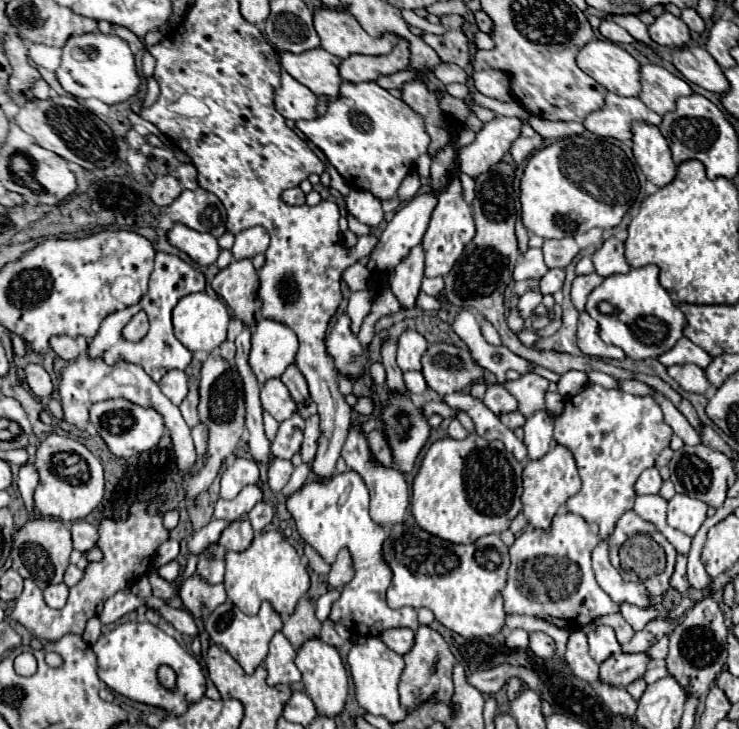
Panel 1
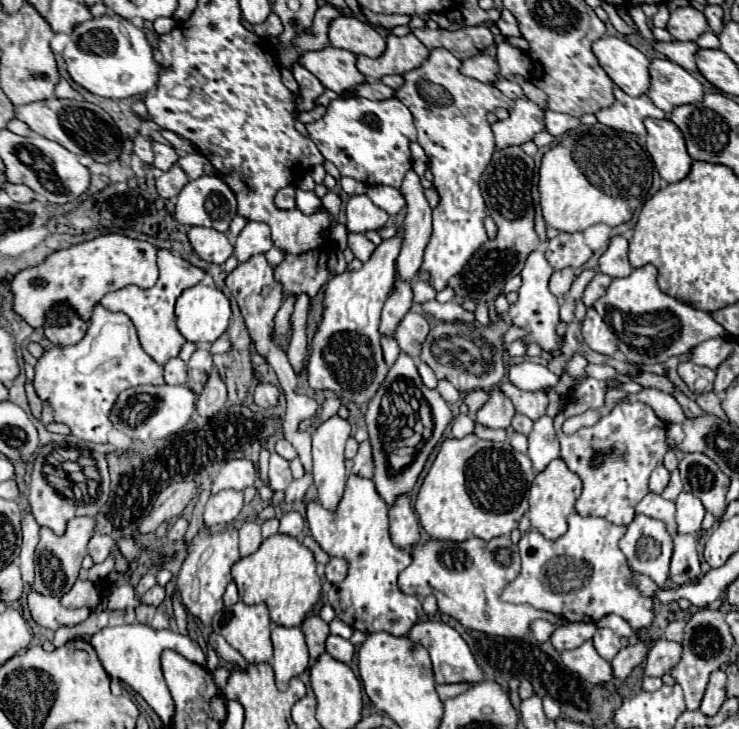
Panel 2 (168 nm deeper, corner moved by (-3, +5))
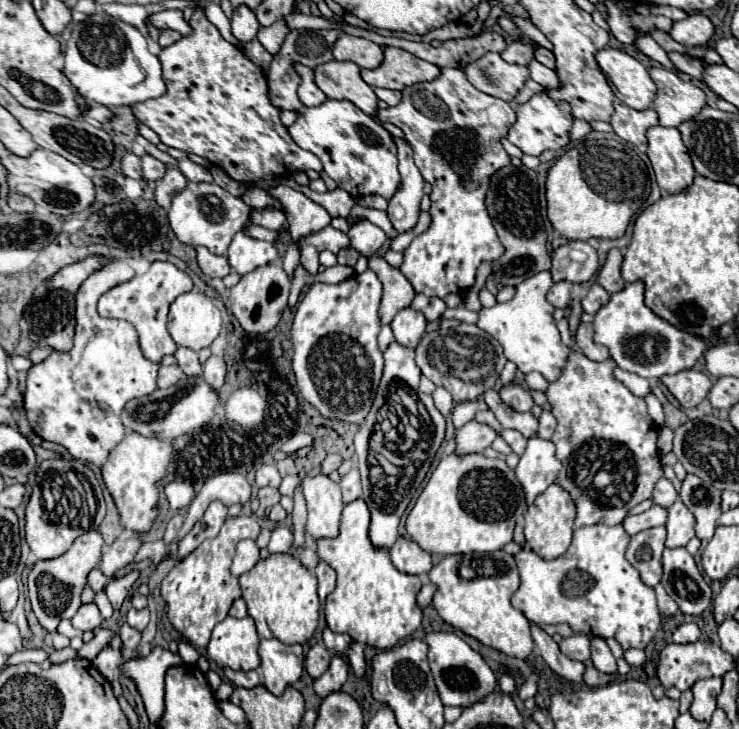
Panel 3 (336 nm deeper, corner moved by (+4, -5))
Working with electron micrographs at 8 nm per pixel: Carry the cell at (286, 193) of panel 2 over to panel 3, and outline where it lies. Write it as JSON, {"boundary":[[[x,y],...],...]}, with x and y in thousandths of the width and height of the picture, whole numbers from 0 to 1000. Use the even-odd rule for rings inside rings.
{"boundary":[[[364,284],[364,287],[345,287],[340,295],[340,303],[348,309],[356,309],[359,314],[369,314],[375,317],[378,311],[386,309],[386,295],[383,289],[378,289],[375,284]]]}

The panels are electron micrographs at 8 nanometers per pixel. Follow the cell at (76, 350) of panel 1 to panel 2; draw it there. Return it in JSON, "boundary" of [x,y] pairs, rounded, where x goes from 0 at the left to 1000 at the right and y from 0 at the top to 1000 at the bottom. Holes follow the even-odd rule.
{"boundary":[[[76,416],[62,429],[57,451],[73,473],[103,473],[114,462],[119,440],[114,440],[95,416]]]}

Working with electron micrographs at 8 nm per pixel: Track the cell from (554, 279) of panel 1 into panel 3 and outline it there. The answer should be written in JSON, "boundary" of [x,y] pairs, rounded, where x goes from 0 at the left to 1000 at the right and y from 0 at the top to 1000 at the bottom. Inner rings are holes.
{"boundary":[[[767,385],[748,388],[748,394],[746,394],[746,396],[743,396],[743,402],[740,402],[740,413],[743,413],[748,421],[767,424],[767,421],[770,421],[770,416],[773,416],[770,399],[773,399],[773,388],[767,388]]]}

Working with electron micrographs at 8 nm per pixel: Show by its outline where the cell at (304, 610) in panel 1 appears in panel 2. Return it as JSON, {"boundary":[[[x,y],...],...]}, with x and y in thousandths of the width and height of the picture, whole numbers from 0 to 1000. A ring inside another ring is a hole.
{"boundary":[[[414,846],[414,852],[409,855],[409,863],[414,868],[414,885],[419,890],[419,901],[430,904],[441,890],[438,882],[444,877],[444,855],[438,855],[433,846]]]}

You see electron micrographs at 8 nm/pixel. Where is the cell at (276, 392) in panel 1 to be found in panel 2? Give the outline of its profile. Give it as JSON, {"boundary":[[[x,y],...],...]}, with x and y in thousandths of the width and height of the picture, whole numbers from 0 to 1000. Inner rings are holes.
{"boundary":[[[349,525],[346,534],[344,534],[341,547],[349,558],[365,558],[376,550],[376,534],[365,525]]]}

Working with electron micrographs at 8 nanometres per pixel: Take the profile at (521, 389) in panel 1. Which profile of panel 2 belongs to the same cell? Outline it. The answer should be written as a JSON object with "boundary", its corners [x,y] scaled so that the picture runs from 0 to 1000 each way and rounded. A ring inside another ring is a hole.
{"boundary":[[[682,523],[677,528],[677,536],[696,553],[696,561],[712,572],[717,572],[720,578],[731,575],[739,564],[742,556],[742,545],[736,536],[728,539],[717,539],[717,536],[704,536],[701,531],[690,528],[690,523]]]}

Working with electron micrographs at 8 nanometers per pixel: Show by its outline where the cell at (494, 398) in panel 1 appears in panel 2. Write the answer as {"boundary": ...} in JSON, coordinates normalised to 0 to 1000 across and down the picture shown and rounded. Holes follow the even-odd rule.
{"boundary":[[[666,536],[660,553],[641,569],[641,578],[663,588],[685,588],[696,572],[696,556],[677,536]]]}

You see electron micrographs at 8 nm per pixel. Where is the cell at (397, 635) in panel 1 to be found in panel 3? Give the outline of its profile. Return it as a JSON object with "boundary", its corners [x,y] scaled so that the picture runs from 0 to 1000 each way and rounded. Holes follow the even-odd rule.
{"boundary":[[[578,868],[575,882],[581,885],[581,912],[586,920],[586,931],[591,937],[594,956],[602,967],[616,967],[616,970],[632,970],[656,953],[662,953],[673,934],[662,912],[654,907],[648,896],[643,896],[624,874],[616,868]]]}

